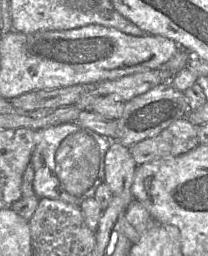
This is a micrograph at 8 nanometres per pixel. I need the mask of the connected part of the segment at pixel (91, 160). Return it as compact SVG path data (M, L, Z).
M67 122L35 130L35 148L31 157L34 169L33 189L39 198L61 200L76 206L89 197L94 197L97 187L105 182L105 155L111 140L77 122Z

